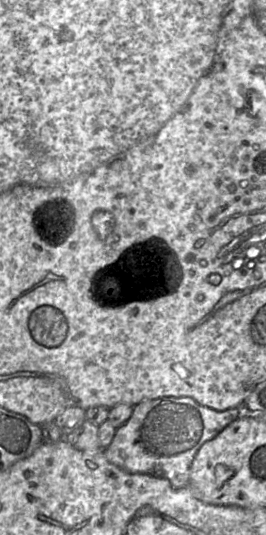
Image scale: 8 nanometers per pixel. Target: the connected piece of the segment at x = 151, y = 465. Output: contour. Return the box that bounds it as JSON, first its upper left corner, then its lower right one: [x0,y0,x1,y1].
[104,397,243,488]

